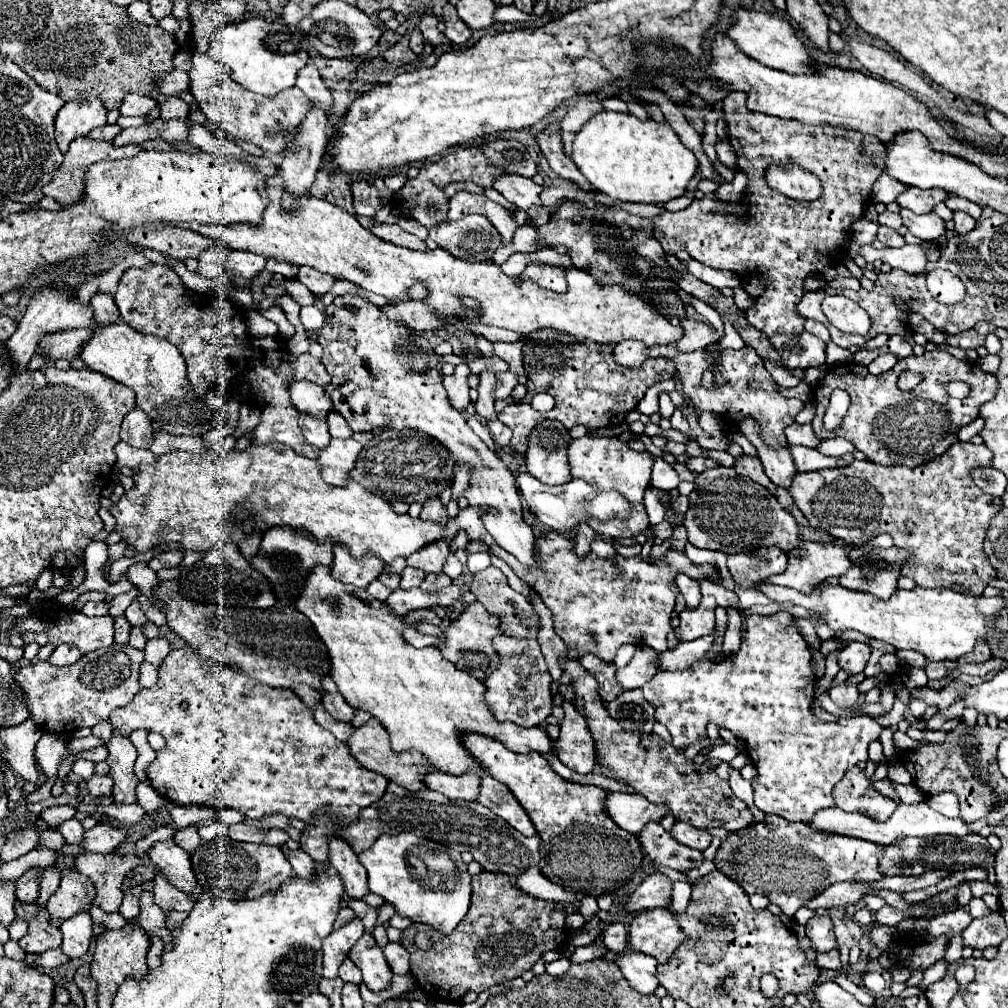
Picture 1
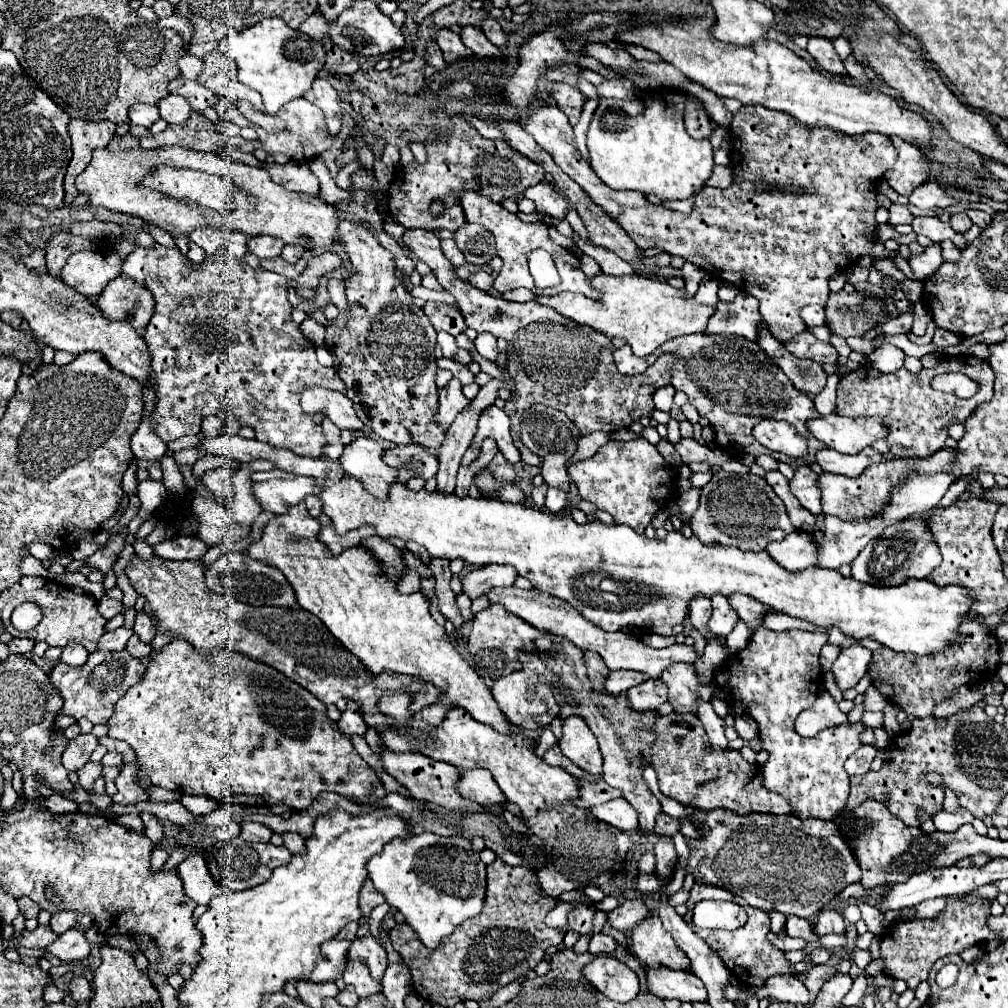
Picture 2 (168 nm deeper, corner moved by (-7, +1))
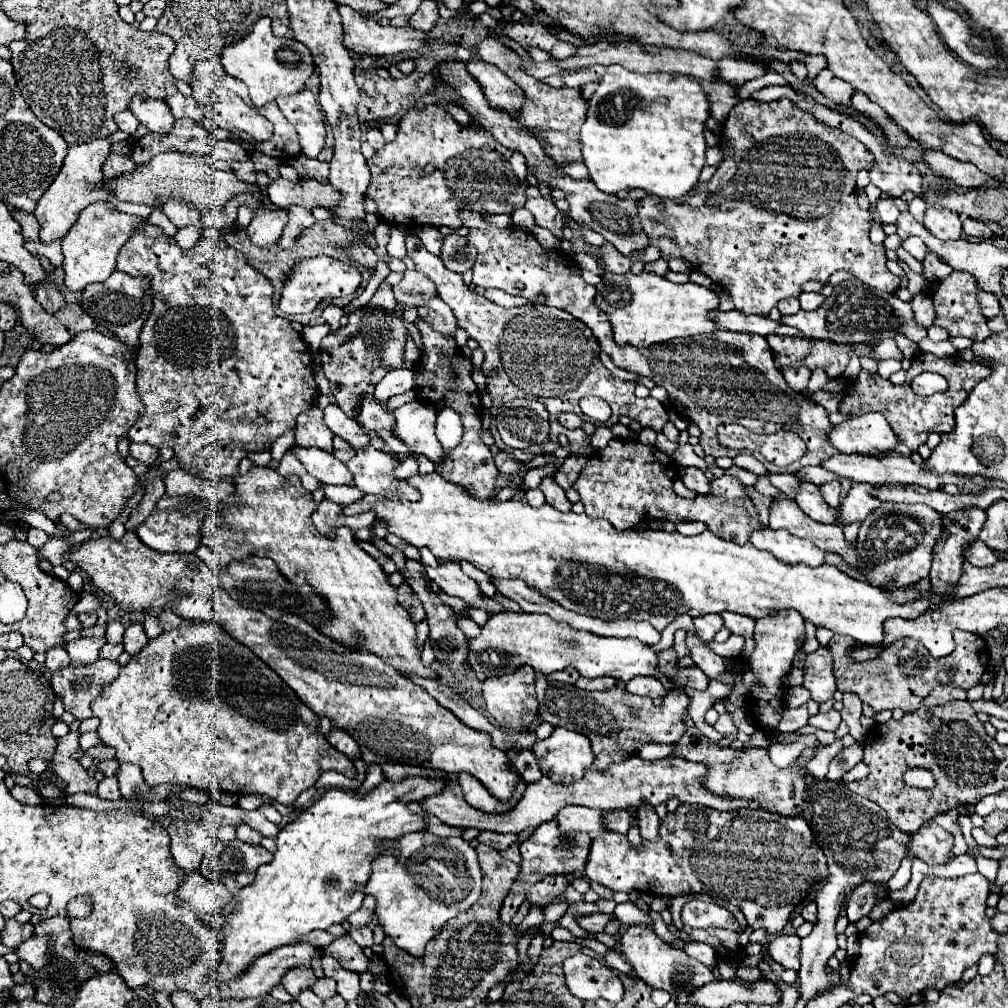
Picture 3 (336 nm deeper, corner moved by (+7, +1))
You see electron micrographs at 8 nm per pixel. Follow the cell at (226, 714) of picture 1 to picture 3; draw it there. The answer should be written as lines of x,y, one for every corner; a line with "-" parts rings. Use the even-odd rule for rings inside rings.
192,624
184,628
174,628
170,632
162,632
158,638
150,640
134,658
122,666
120,676
92,702
92,712
100,720
98,734
106,746
112,746
116,750
116,760
124,760
130,764
138,764
142,768
142,776
148,786
158,786
158,784
178,784
178,786
190,786
196,790
206,790
206,792
222,792
224,794
236,794
236,796
246,796
246,794
260,794
260,796
270,796
272,800
290,806
296,802
300,792
312,788
316,780
324,772
340,772
348,778
356,778
356,768
346,754
334,750
330,742
320,734
320,716
310,710
306,704
300,702
296,692
282,682
282,678
268,668
256,654
252,654
246,646
230,638
218,624

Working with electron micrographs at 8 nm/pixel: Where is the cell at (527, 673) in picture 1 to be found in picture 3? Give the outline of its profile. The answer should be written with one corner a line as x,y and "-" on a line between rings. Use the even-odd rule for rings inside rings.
520,666
514,674
486,678
482,682
482,696
486,700
486,710
500,724
500,728
522,732
530,728
530,724
536,720
538,702
534,696
534,676
536,672
530,666

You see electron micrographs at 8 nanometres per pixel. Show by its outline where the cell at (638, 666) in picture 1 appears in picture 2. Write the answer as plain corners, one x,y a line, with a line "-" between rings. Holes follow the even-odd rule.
614,670
608,674
606,682
604,682
604,690
606,694
612,694
612,696
618,696
626,690
630,690
632,686
644,682
646,676
640,674
640,672
634,672
634,670

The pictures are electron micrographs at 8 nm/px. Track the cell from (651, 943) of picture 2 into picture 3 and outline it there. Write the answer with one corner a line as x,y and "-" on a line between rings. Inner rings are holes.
644,924
628,926
624,930
624,934
620,936
620,952
632,964
638,978
642,978
652,988
662,988
662,990
670,992
678,1004
688,1004
690,1006
686,994
690,994
690,990
694,990
702,984
708,984
708,982
716,980
708,966
690,958
686,952
670,946
668,942
660,940
656,936
656,932
650,926
644,926

